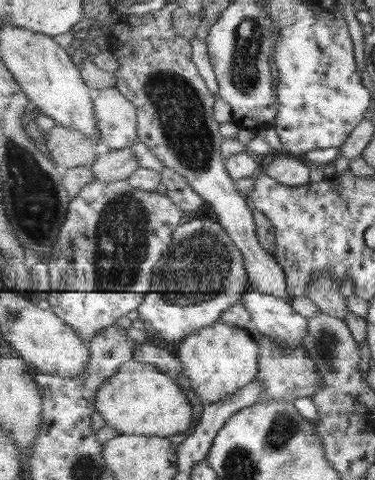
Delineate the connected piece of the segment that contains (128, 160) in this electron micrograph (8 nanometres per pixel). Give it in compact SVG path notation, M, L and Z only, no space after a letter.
M132 148L115 151L101 151L94 161L92 173L96 181L121 181L129 179L140 167Z

